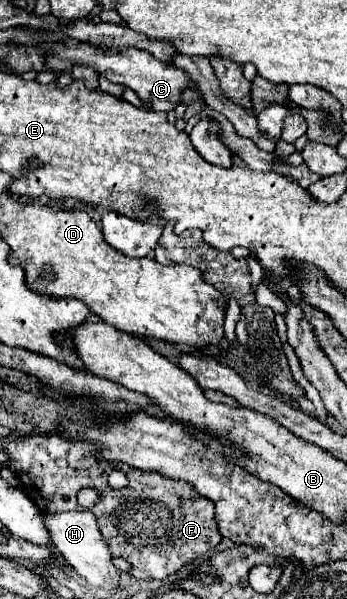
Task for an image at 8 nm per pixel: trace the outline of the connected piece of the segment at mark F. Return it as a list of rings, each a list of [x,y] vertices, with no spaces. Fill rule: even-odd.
[[[122,465],[128,473],[128,487],[122,489],[122,497],[110,497],[102,505],[94,507],[100,533],[110,545],[114,557],[126,557],[134,569],[136,579],[166,579],[180,567],[214,551],[222,535],[216,525],[214,503],[194,493],[184,481],[162,477],[158,471],[140,471]]]

